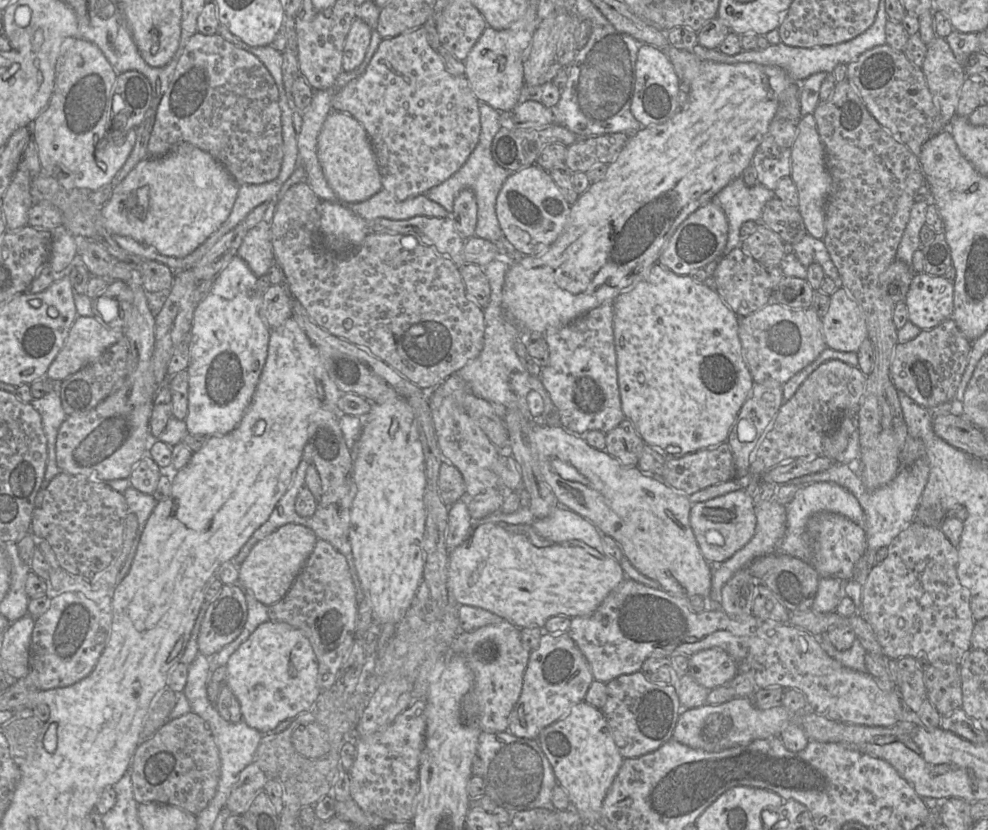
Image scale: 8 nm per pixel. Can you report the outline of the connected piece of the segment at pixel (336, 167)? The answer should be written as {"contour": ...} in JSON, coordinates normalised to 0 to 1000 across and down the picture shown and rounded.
{"contour":[[[336,133],[322,164],[321,188],[327,210],[338,233],[351,243],[366,243],[388,224],[378,176],[367,151],[352,136]]]}

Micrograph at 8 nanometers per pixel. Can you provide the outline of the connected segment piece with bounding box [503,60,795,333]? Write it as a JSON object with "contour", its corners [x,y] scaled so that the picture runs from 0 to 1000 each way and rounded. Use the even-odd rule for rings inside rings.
{"contour":[[[711,72],[707,90],[695,105],[697,114],[695,131],[685,134],[673,148],[652,153],[650,157],[638,163],[637,169],[621,194],[615,198],[610,216],[597,222],[595,228],[586,235],[583,243],[577,249],[573,272],[556,300],[547,310],[530,308],[516,317],[509,345],[509,369],[515,382],[532,400],[551,401],[555,396],[566,395],[578,388],[599,371],[614,364],[620,364],[629,353],[652,336],[657,324],[666,316],[669,302],[686,272],[707,249],[723,241],[727,231],[743,216],[750,213],[752,205],[760,198],[762,187],[775,163],[778,149],[785,135],[789,114],[801,100],[805,99],[801,98],[798,89],[786,80],[770,78],[763,75],[734,77]]]}

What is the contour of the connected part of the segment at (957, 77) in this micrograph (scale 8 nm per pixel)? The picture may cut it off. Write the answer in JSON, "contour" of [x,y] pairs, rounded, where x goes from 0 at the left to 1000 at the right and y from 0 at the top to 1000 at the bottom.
{"contour":[[[947,43],[938,54],[932,83],[959,155],[968,140],[971,111],[978,96],[976,81],[967,71],[957,47]]]}

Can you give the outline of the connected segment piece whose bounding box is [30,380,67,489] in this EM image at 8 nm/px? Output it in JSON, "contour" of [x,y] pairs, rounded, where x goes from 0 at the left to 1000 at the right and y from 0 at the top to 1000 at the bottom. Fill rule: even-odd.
{"contour":[[[55,458],[55,470],[39,481],[33,481],[31,488],[40,499],[43,514],[48,529],[48,559],[41,589],[47,589],[52,578],[61,570],[57,557],[57,529],[59,518],[68,500],[62,486],[63,459]]]}

